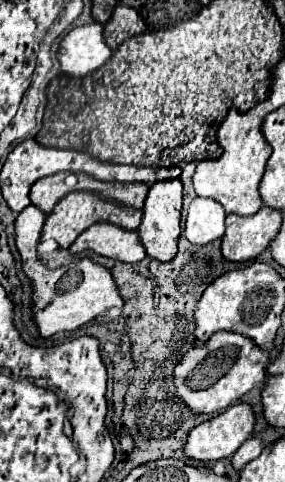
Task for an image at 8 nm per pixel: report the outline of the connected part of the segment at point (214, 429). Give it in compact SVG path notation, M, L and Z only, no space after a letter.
M237 403L237 405L231 405L227 411L223 411L221 415L197 425L189 437L187 437L187 443L183 447L183 453L185 457L189 459L195 459L195 461L219 461L219 459L225 459L225 457L231 457L239 447L241 443L251 435L253 431L253 425L255 425L255 415L253 415L253 409L251 405L247 403Z

